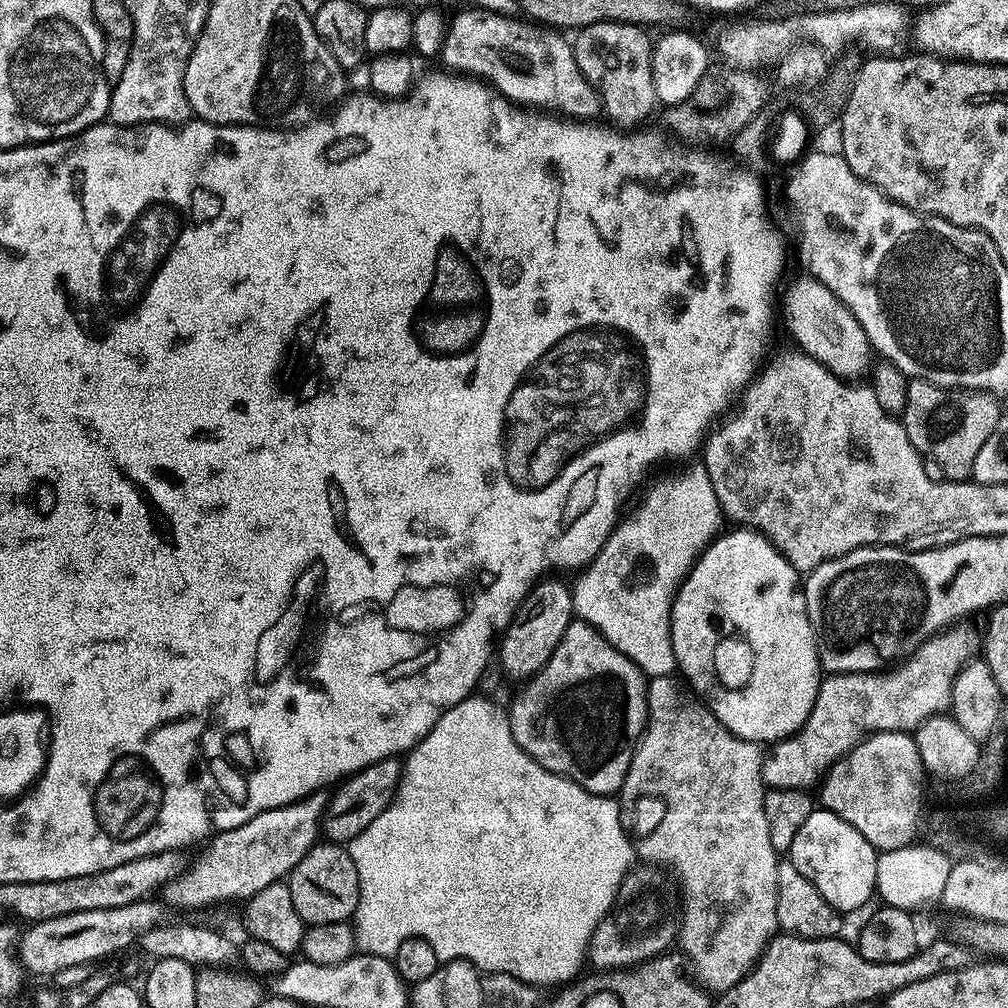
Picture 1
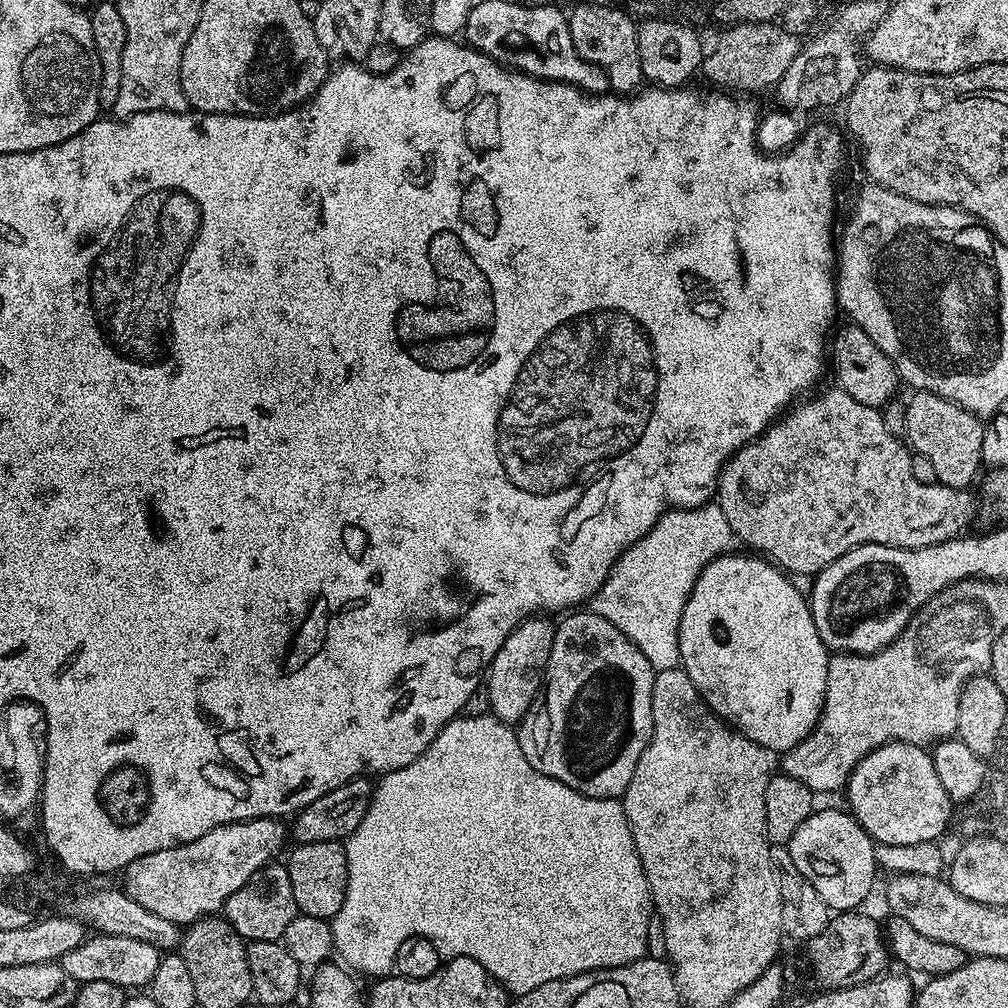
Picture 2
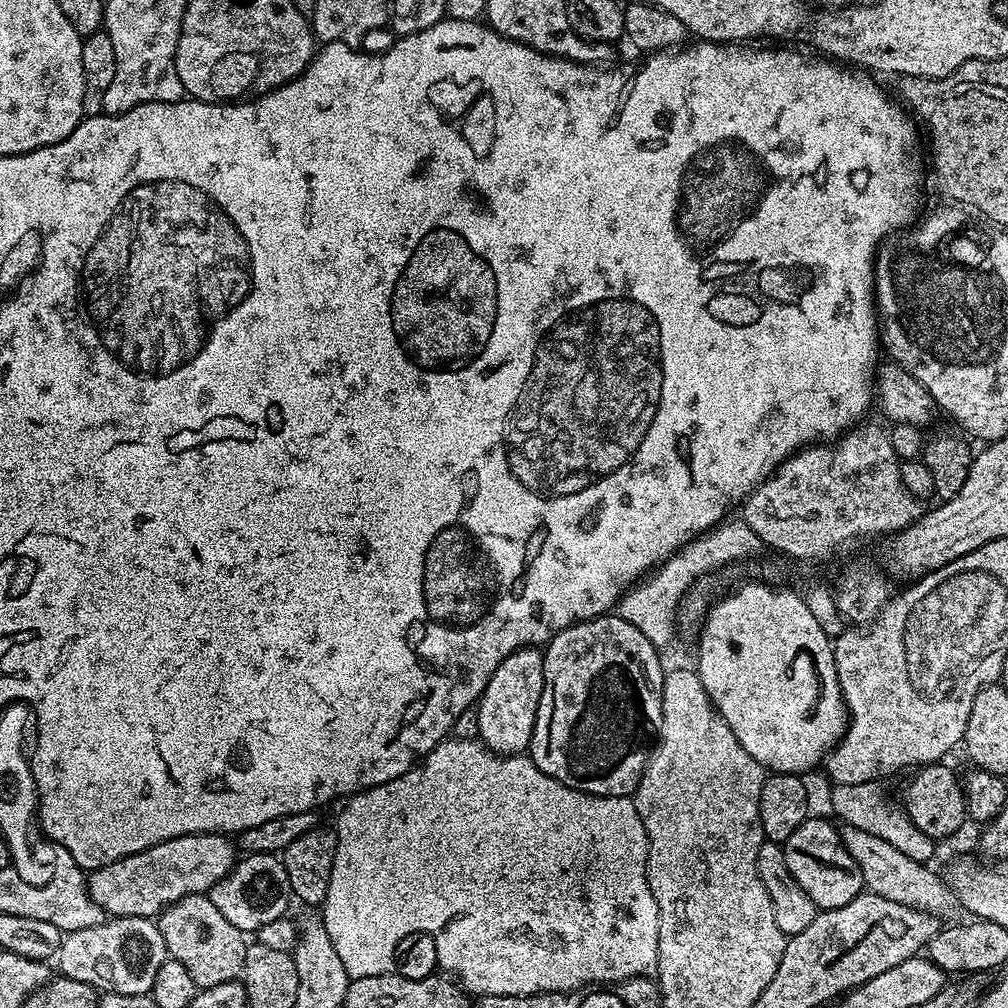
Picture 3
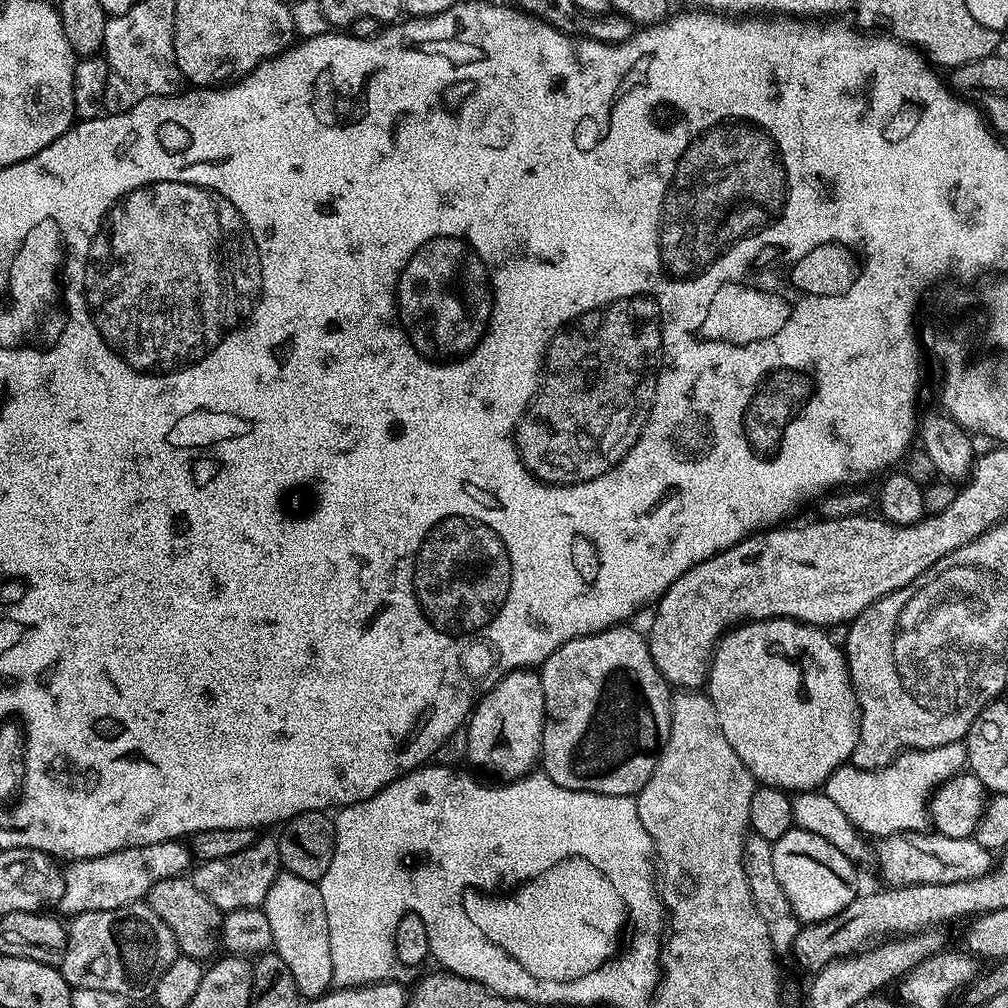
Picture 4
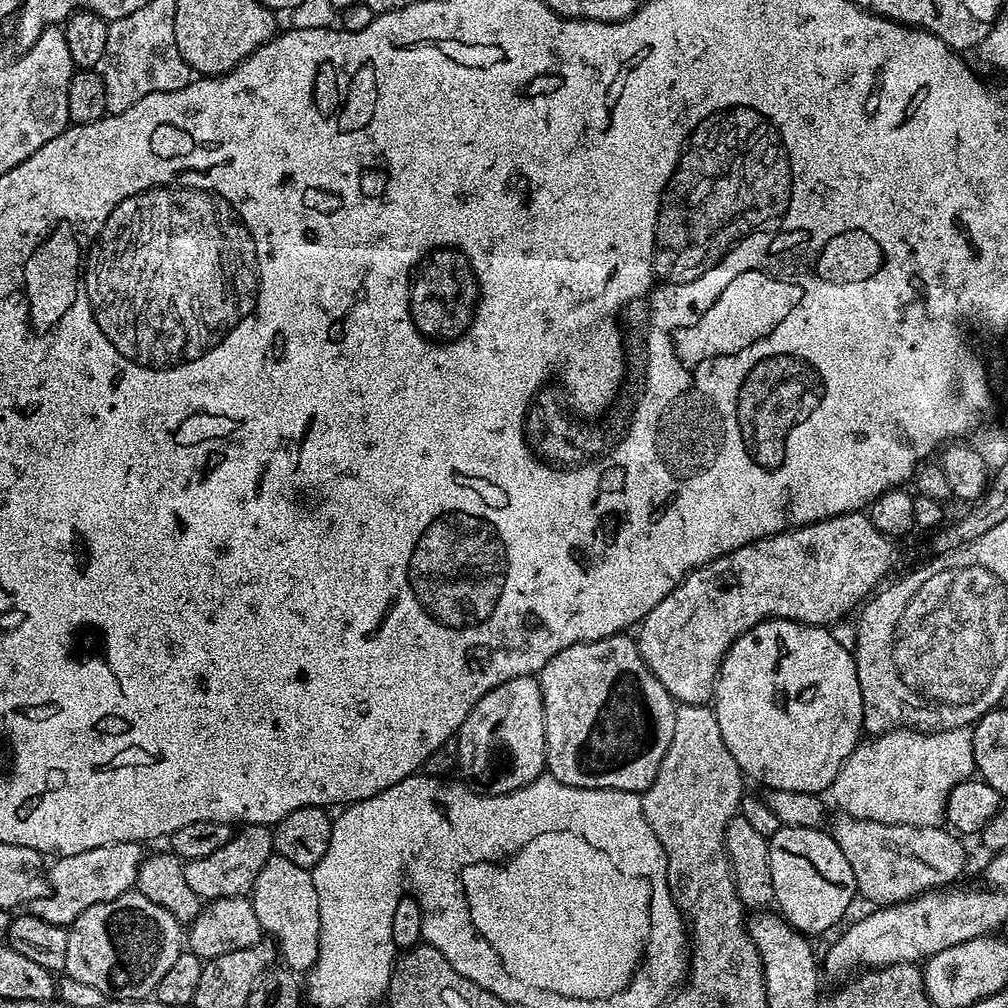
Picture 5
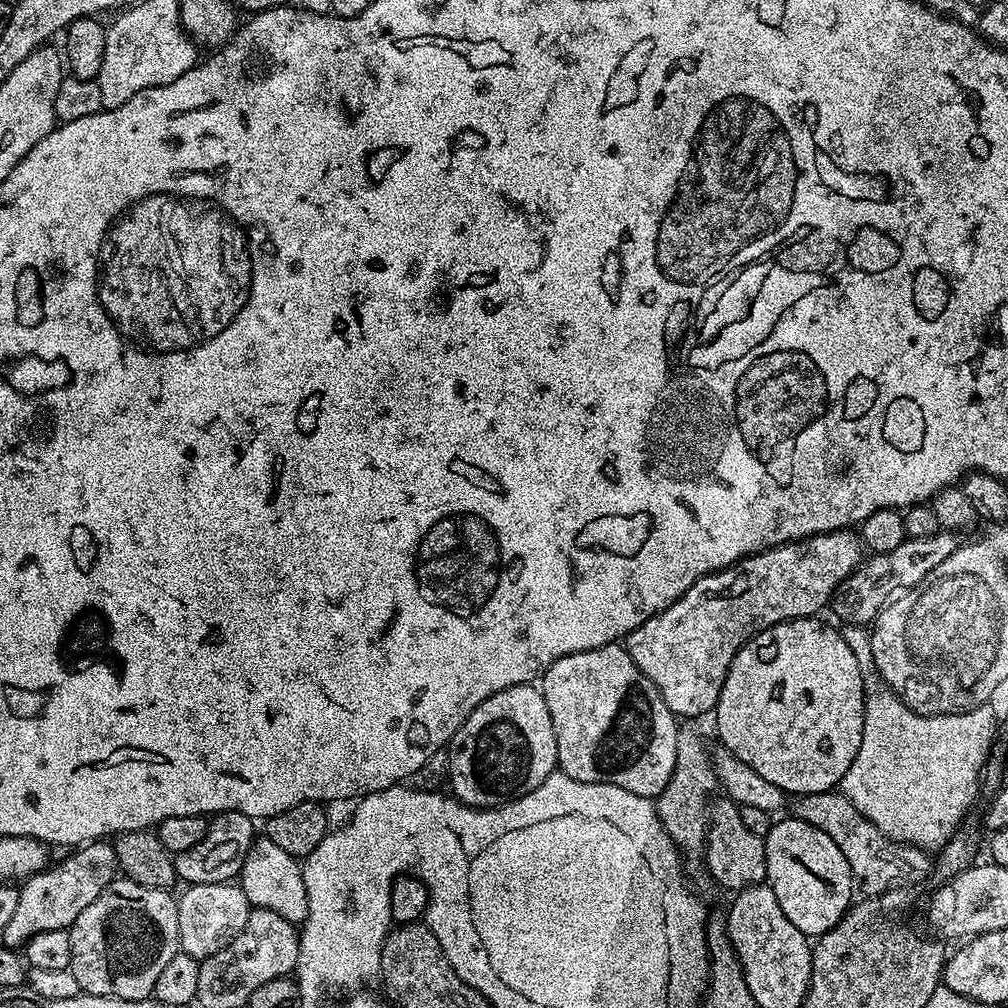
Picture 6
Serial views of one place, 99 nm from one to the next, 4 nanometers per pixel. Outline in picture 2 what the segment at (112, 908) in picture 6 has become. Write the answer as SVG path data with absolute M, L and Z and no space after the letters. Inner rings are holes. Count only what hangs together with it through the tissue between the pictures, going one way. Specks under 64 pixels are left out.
M89 935L70 954L66 954L59 963L70 978L81 985L90 982L114 982L125 990L140 990L151 985L154 970L158 970L161 949L150 946L150 942L138 942L138 938L122 938L121 936Z

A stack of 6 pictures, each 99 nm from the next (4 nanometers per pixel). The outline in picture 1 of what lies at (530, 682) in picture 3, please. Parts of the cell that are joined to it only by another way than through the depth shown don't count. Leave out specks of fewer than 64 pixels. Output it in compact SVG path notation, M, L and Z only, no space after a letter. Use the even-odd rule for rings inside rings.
M544 578L533 584L528 597L522 601L512 621L508 623L498 640L498 660L508 676L513 676L519 682L527 681L542 670L554 654L558 642L562 642L562 634L566 634L566 626L574 619L572 606L572 588L559 584L556 578Z

